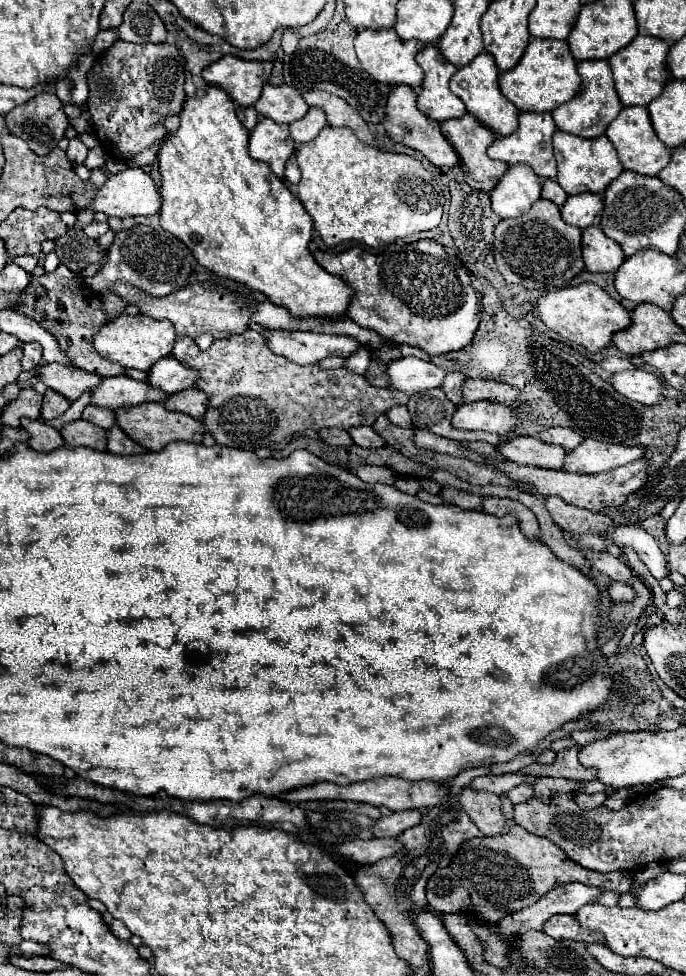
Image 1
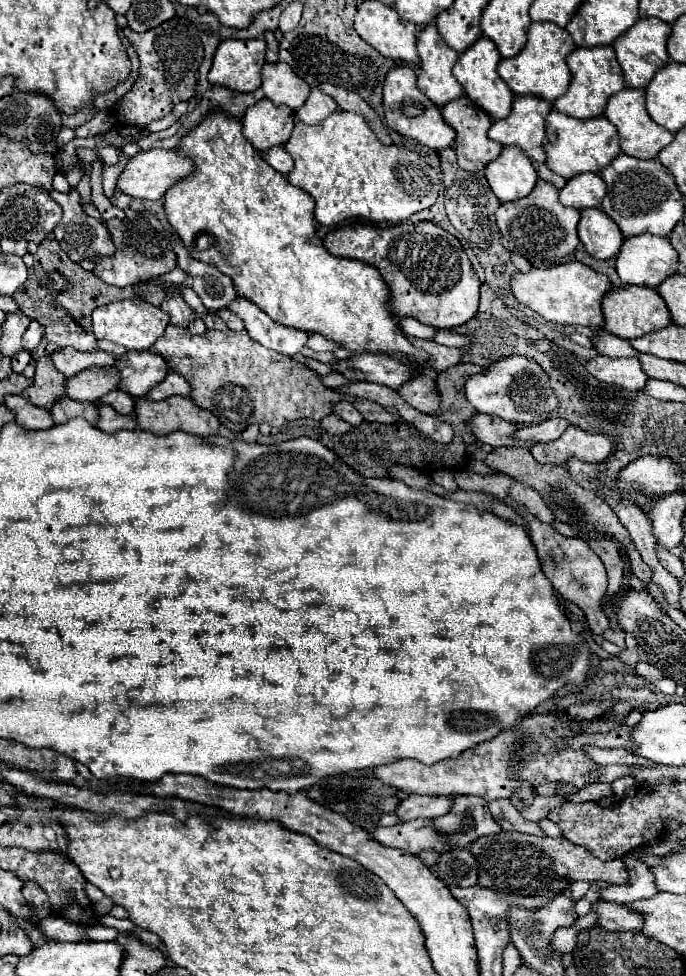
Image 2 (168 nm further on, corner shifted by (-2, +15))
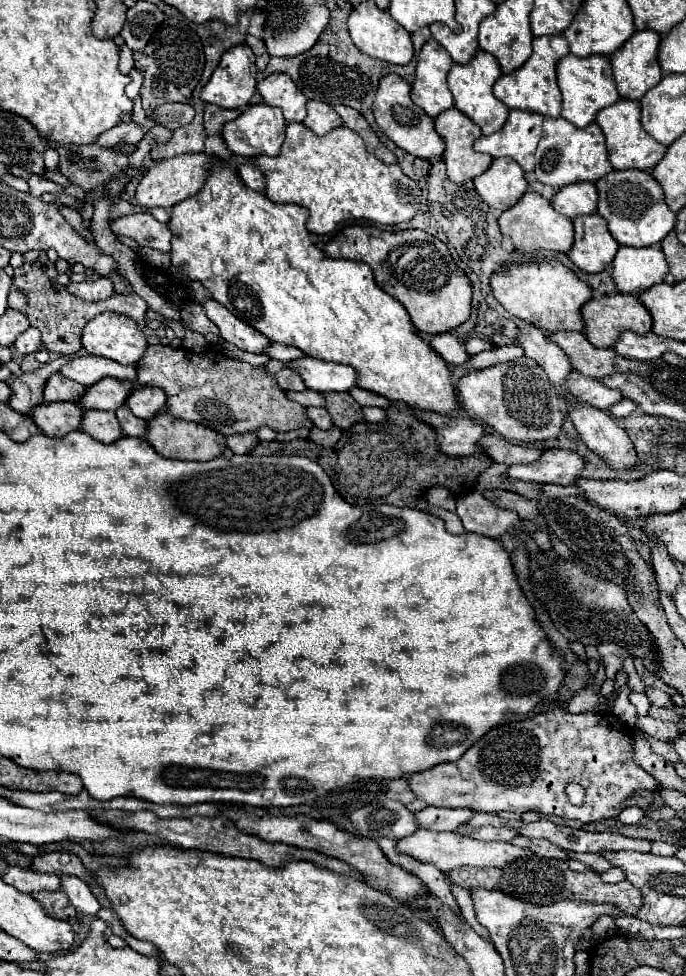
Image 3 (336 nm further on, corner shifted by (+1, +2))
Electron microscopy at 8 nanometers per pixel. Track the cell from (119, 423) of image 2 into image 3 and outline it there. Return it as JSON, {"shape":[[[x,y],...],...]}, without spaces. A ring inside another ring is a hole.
{"shape":[[[87,410],[83,424],[81,424],[81,430],[103,444],[111,444],[111,442],[123,438],[123,432],[121,432],[121,426],[115,418],[115,412]]]}

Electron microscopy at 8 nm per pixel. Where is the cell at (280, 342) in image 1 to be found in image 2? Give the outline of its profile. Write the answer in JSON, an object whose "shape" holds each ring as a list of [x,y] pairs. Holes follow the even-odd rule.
{"shape":[[[238,297],[232,303],[228,303],[226,309],[244,321],[244,329],[254,341],[278,353],[296,355],[308,339],[308,333],[304,331],[274,323],[262,309],[258,309],[244,297]]]}

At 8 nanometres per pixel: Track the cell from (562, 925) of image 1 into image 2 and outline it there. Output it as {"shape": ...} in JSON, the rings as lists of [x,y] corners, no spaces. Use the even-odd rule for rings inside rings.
{"shape":[[[592,905],[592,911],[600,915],[598,923],[612,931],[640,931],[644,927],[644,915],[622,905]]]}

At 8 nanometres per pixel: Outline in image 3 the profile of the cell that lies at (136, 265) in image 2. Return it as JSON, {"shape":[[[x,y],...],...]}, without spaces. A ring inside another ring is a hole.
{"shape":[[[97,278],[97,280],[85,280],[85,282],[69,282],[67,290],[87,302],[97,302],[97,300],[105,300],[109,296],[113,296],[113,284],[109,278]]]}

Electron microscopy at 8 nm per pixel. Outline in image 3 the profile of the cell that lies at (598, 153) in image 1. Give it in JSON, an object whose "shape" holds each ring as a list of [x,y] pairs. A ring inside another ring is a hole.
{"shape":[[[545,118],[543,138],[537,146],[535,160],[537,160],[535,166],[537,180],[547,186],[553,186],[555,190],[575,182],[597,182],[597,178],[613,170],[601,128],[597,124],[577,128],[571,122],[565,122],[565,118]]]}

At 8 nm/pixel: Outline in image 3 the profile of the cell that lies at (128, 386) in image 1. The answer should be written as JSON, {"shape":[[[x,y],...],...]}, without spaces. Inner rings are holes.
{"shape":[[[57,372],[45,384],[43,400],[47,400],[49,404],[51,402],[79,402],[79,398],[83,394],[85,394],[85,386],[81,386],[81,384],[69,380]]]}

